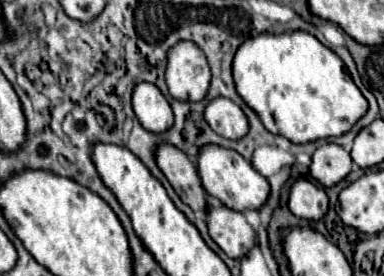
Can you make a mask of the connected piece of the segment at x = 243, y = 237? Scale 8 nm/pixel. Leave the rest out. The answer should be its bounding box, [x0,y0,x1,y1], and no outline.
[207,207,257,259]

